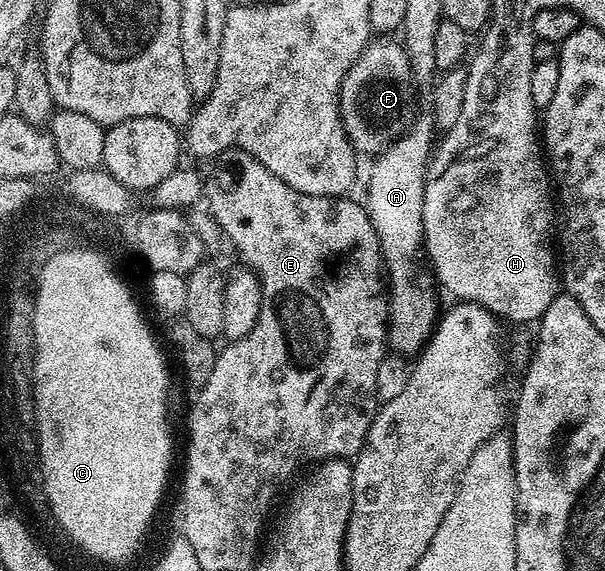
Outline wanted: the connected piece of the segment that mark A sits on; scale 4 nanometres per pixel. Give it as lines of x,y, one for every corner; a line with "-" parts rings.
421,115
406,129
402,137
392,145
387,145
382,153
372,158
373,166
369,169
369,201
367,208
369,218
377,232
377,242
381,245
381,259
387,274
387,296
389,299
389,324
387,326
387,345
397,353
420,354
426,341
433,336
433,330
439,320
437,297
421,282
417,274
417,253
422,252
425,236
423,235
423,191
425,190
425,173
429,169
431,150
434,148
433,118

